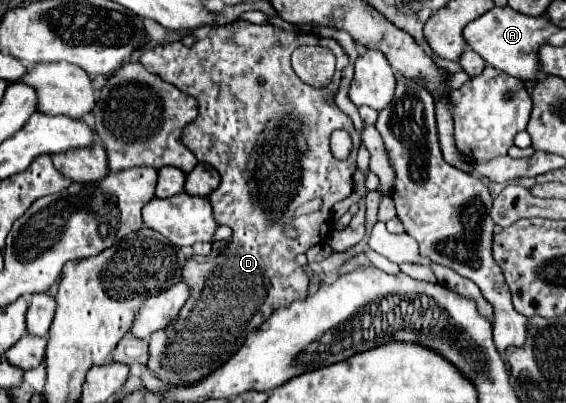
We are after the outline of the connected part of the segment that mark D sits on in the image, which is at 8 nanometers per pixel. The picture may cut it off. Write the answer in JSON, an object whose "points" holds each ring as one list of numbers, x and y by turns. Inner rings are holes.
{"points":[[239,19,235,23,211,29,205,39,195,41,191,47,185,47,181,41,165,43,143,53,139,61,145,65,149,73,159,75,163,81,175,85,183,93,197,99,199,115,183,131,183,143,195,153,199,161,213,165,221,173,221,185,209,195,209,201,213,205,217,223,229,225,233,229,233,241,223,251,223,257,215,257,209,263,197,263,195,259,189,259,185,263,183,281,187,281,191,297,179,311,177,321,173,321,165,331,161,331,159,343,151,343,149,339,147,367,155,371,165,383,193,383,205,377,211,369,219,367,227,357,231,357,243,343,245,335,255,331,273,311,289,307,293,301,303,299,307,293,309,277,301,269,301,265,295,263,295,257,299,253,305,253,311,245,323,243,327,239,327,235,331,233,333,203,353,193,353,173,357,169,355,159,361,145,361,137,355,131,351,117,345,115,333,103,333,97,343,77,343,69,349,65,349,57,335,39,283,31,279,27,273,29,273,25,253,25,249,21],[299,45,325,45,333,49,333,55,337,57,337,69,335,77,327,87,311,89,303,81,299,81,289,61,293,49],[335,129,345,129,353,139,351,155,345,161,335,159,329,149,329,137],[317,197,323,199,323,207,319,211,309,215,295,213,297,207],[285,225,293,225,299,231,299,237,285,237]]}

